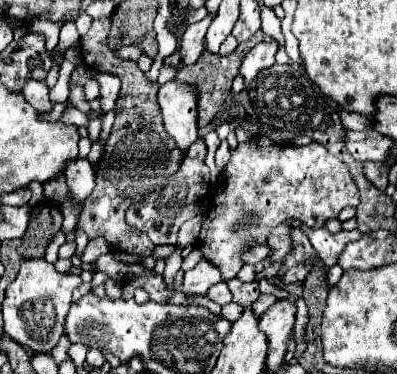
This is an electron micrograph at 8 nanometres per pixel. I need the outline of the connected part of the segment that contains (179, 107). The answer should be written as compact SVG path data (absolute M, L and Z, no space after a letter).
M166 82L158 90L158 104L164 116L164 128L176 146L186 152L198 138L196 128L196 90L182 82Z

